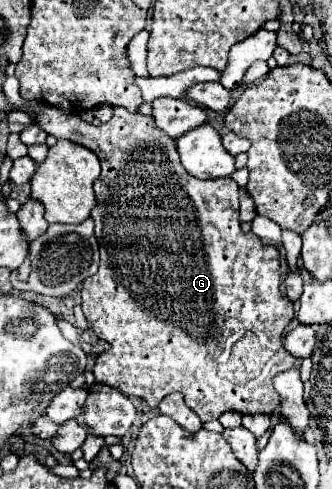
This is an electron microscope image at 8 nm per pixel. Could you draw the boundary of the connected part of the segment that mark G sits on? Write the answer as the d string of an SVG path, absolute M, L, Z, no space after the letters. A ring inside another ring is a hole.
M47 106L47 108L41 110L41 112L29 112L29 110L25 110L25 112L33 118L33 124L41 126L47 134L51 134L51 136L55 136L55 138L71 140L71 142L75 142L75 144L81 144L81 146L89 148L91 152L95 152L97 158L101 160L101 176L99 176L97 182L93 184L93 190L95 190L95 196L97 196L97 204L95 204L95 208L91 210L91 218L93 218L93 222L95 222L95 238L99 240L99 246L101 246L101 266L99 266L99 270L97 270L93 276L85 278L85 282L83 282L83 290L81 290L81 308L83 308L87 320L93 324L93 328L91 328L93 334L97 334L101 340L107 340L107 342L111 344L111 348L99 356L99 362L101 362L101 368L103 368L103 382L109 384L109 386L113 386L113 388L117 388L117 390L121 390L125 396L137 396L137 398L143 398L151 408L157 408L159 402L161 402L167 394L171 394L171 392L183 392L183 396L185 396L185 404L187 404L187 406L189 406L189 408L191 408L191 410L193 410L193 412L195 412L203 422L215 420L215 418L219 418L219 416L225 414L225 412L239 412L239 414L273 412L273 410L279 406L277 392L273 390L273 378L275 378L279 372L285 372L285 370L289 370L289 368L295 364L295 358L293 358L293 356L285 350L285 346L283 346L285 328L287 328L287 324L293 320L293 302L291 302L287 296L279 294L279 286L281 286L281 274L279 274L279 250L277 250L275 246L263 246L261 240L259 240L253 232L243 232L243 230L241 230L241 220L239 220L239 186L237 186L237 182L235 182L233 178L217 178L217 180L209 180L209 182L205 182L205 180L197 180L197 178L193 178L191 174L187 174L187 170L185 170L185 168L181 166L181 162L179 162L179 154L177 154L175 140L169 138L163 130L157 128L157 124L153 122L153 116L145 116L145 114L139 114L139 112L129 112L129 110L125 110L125 108L115 108L113 118L111 118L109 122L95 126L95 124L87 124L87 122L83 122L77 114L69 114L69 112L61 110L61 108L51 108L51 106Z

